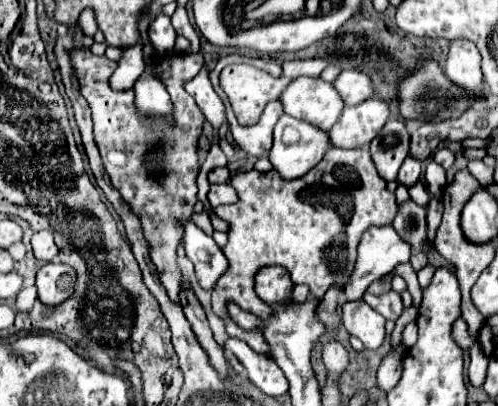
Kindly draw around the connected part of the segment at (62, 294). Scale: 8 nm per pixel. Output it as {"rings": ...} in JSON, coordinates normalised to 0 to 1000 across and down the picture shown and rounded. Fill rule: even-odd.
{"rings":[[[94,645],[74,670],[74,724],[90,754],[114,754],[147,724],[151,670],[135,650]]]}

